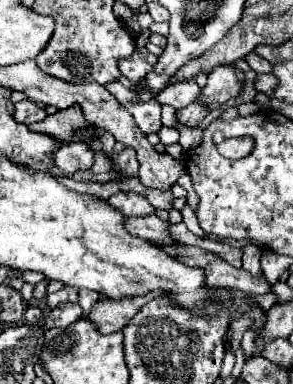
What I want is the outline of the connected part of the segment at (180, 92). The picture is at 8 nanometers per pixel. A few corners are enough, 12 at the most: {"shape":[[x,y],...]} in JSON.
{"shape":[[194,79],[168,85],[158,103],[174,109],[190,105],[200,93]]}

